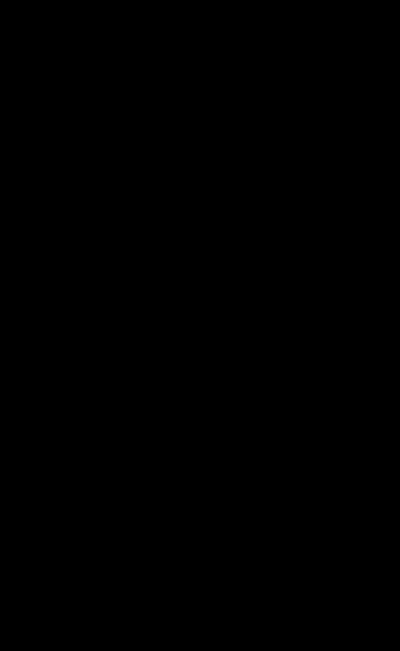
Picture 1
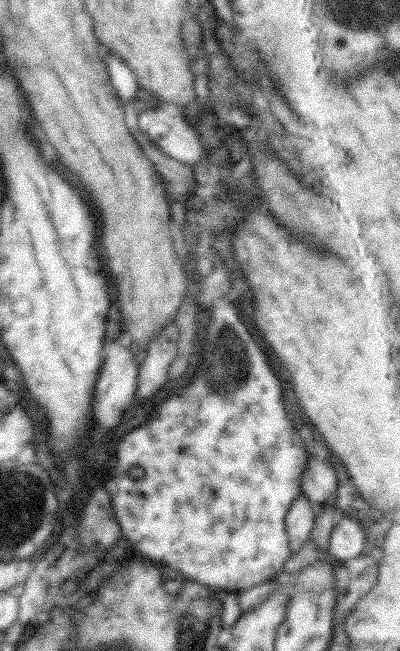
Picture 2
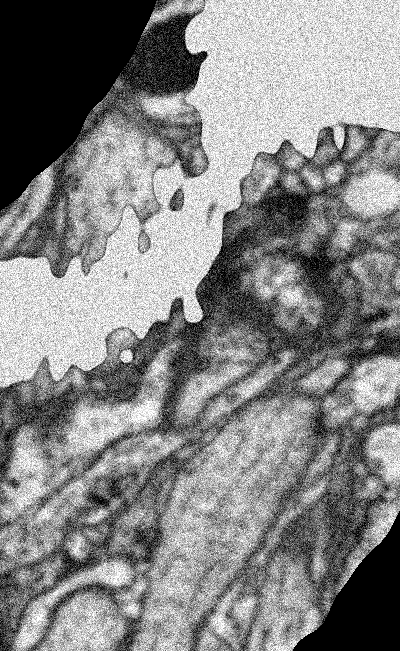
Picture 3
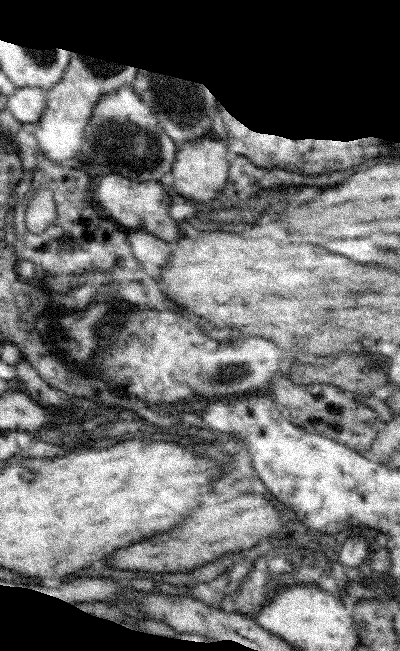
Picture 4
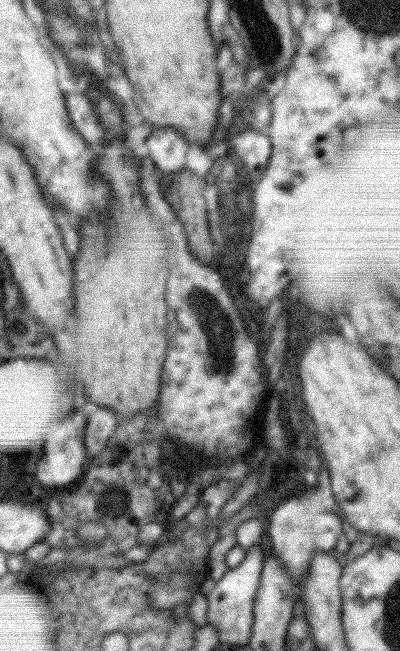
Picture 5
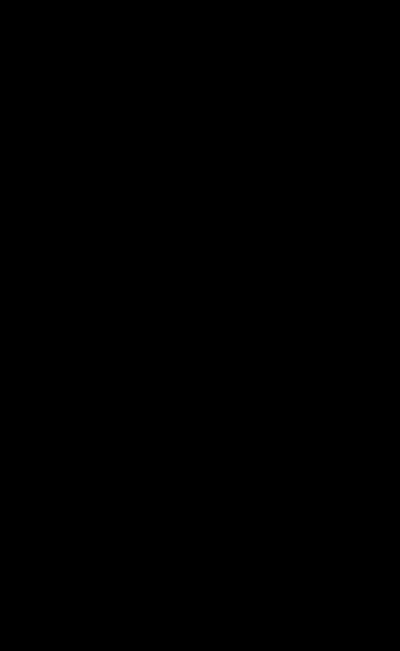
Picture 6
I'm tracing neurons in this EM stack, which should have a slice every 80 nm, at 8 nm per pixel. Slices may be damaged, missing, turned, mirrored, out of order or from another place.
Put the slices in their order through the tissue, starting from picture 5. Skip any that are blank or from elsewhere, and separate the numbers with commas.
5, 4, 3, 2

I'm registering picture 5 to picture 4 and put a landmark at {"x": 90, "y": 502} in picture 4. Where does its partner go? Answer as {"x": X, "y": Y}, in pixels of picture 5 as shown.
{"x": 365, "y": 425}

